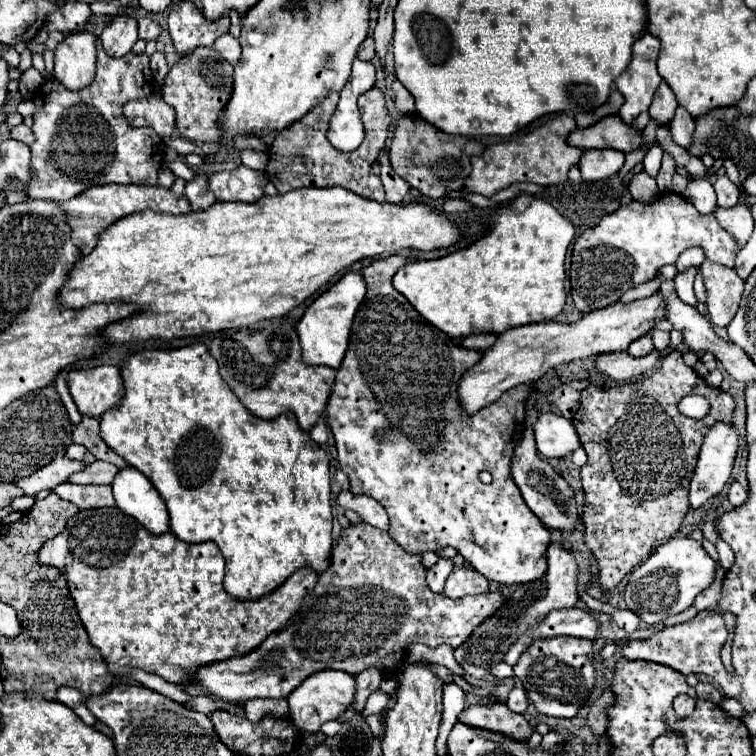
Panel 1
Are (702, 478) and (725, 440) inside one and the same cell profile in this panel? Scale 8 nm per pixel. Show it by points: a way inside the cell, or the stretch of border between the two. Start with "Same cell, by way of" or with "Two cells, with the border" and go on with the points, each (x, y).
Same cell, by way of (719, 460)

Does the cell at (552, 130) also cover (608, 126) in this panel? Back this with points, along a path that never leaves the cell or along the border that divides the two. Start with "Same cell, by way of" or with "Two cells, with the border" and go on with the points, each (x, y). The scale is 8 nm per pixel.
Two cells, with the border (578, 129), (575, 129), (575, 131), (573, 131), (570, 134), (568, 142), (569, 145), (579, 147), (579, 149), (583, 149), (584, 152)

